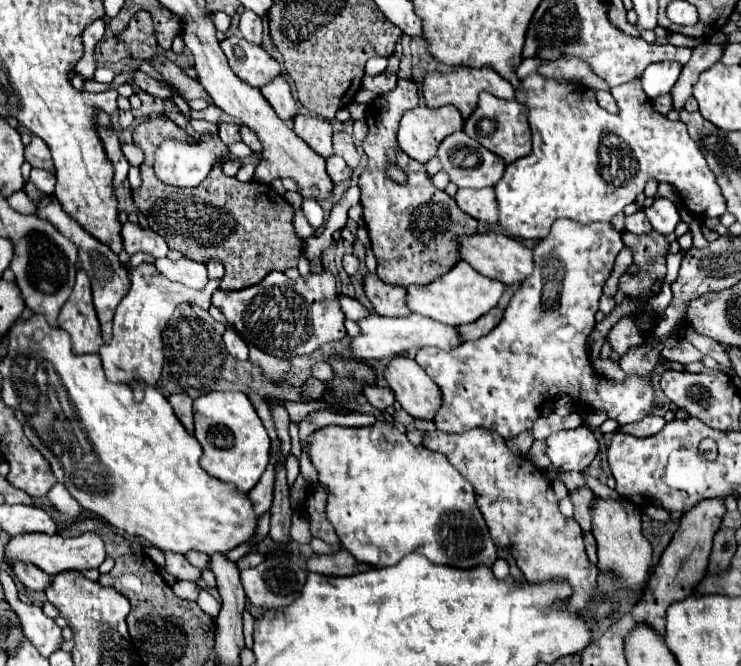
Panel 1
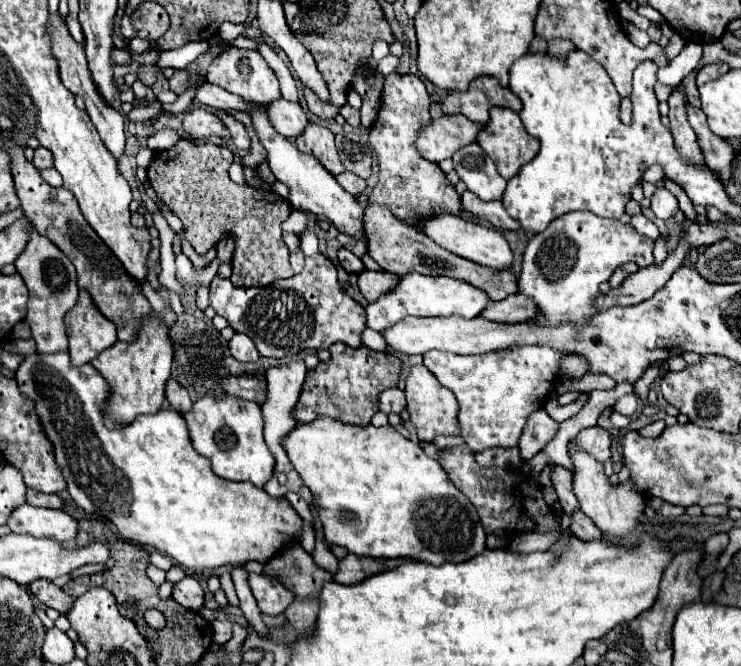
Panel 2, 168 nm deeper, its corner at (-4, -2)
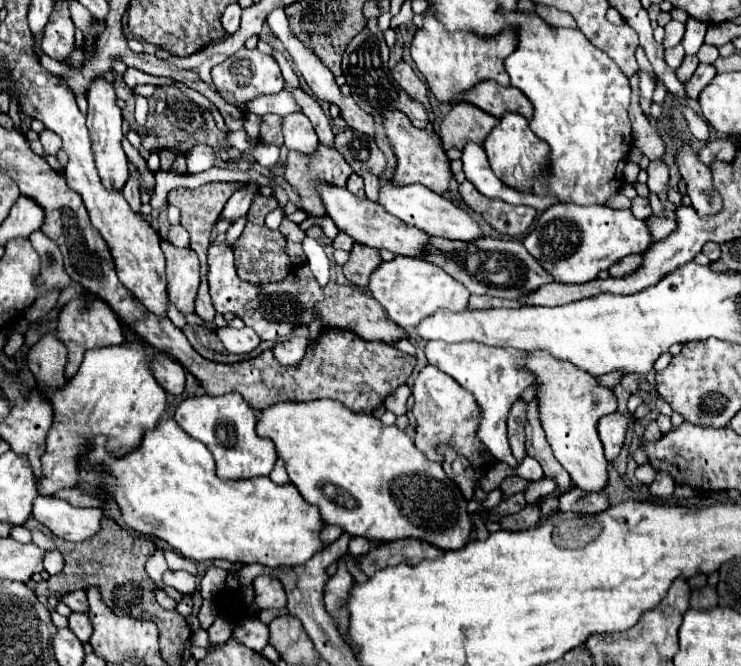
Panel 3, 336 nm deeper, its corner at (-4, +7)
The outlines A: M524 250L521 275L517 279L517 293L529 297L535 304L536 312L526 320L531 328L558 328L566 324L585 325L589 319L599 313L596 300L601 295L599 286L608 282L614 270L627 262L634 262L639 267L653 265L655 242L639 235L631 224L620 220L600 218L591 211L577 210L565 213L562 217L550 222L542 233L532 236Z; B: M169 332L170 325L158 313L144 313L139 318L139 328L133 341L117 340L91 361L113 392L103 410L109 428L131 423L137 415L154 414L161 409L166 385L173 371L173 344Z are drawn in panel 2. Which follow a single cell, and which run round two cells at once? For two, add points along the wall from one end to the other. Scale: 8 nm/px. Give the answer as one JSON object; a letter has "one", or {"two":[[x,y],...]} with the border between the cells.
{"A":"one","B":"one"}

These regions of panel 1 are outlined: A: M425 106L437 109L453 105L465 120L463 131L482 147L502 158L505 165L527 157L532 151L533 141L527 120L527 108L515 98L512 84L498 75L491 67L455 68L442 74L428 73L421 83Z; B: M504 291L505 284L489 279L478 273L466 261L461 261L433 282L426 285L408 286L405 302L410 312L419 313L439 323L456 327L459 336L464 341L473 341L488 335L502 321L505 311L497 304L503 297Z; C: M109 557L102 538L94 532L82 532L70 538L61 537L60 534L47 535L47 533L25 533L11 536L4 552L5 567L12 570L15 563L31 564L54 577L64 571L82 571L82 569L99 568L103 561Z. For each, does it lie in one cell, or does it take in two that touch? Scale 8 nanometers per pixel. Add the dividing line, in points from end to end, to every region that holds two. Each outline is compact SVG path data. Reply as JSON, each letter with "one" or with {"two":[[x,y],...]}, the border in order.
{"A":{"two":[[514,98],[503,99],[484,91],[478,97],[475,108],[465,120]]},"B":{"two":[[496,306],[488,310],[481,317],[456,327]]},"C":"one"}

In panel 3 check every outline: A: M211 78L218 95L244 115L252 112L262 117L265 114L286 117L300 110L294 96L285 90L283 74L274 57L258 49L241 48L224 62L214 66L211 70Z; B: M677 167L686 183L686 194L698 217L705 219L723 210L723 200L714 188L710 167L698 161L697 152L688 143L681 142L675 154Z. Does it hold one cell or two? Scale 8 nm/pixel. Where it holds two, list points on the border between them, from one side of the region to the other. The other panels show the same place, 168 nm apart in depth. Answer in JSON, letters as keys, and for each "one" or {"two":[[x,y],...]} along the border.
{"A":{"two":[[284,89],[273,94],[258,95],[246,106],[249,112]]},"B":"one"}

